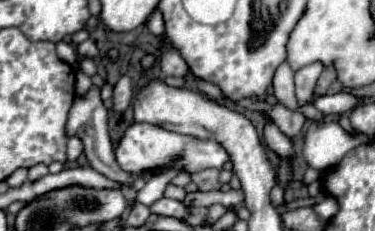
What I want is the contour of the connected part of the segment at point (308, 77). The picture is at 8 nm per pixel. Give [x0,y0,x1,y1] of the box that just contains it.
[295,62,323,106]

